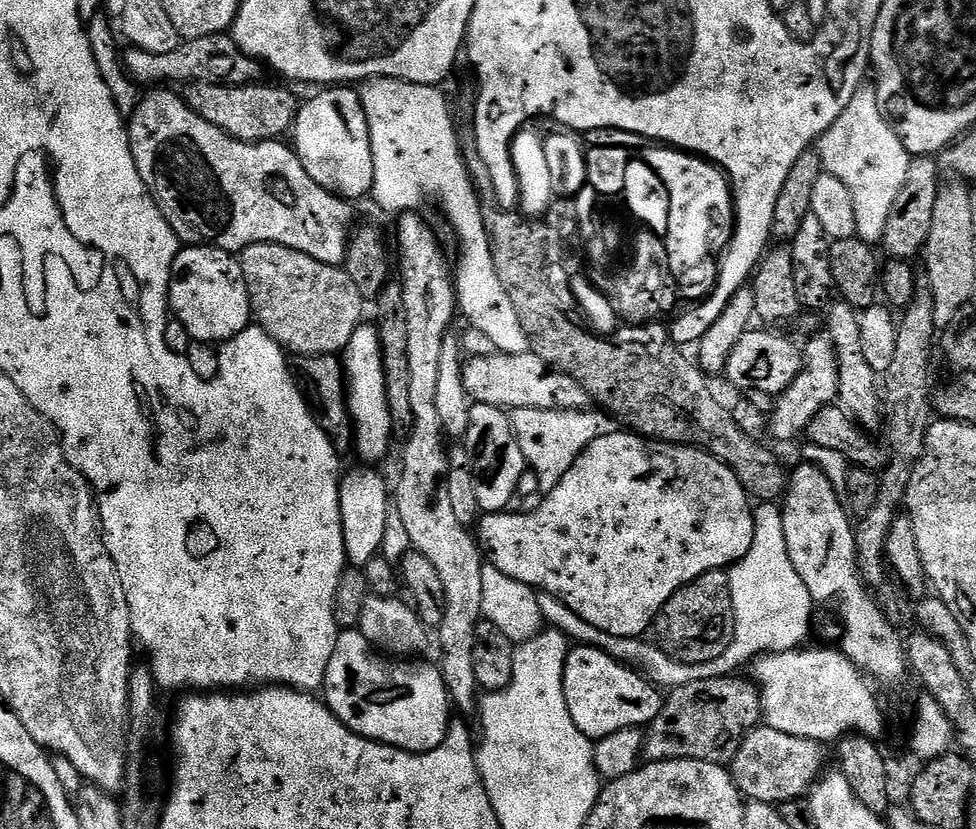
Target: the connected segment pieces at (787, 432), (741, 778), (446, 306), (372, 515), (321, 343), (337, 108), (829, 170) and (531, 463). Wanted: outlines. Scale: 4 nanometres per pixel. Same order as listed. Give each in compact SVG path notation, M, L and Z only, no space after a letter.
M827 335L816 336L802 348L802 367L798 378L775 401L775 411L770 416L770 432L780 440L792 440L809 431L818 410L837 399L839 390L839 362L836 348Z
M757 726L739 741L735 749L736 757L730 763L732 781L736 783L740 795L749 801L773 806L791 804L807 797L821 779L825 769L824 752L820 748L823 747L817 741Z
M415 211L405 212L399 217L400 229L396 232L396 244L400 247L400 277L398 277L398 283L402 294L404 295L404 313L406 314L406 346L408 347L408 357L410 358L410 402L408 403L408 412L410 417L412 416L412 433L408 436L408 445L404 448L404 465L400 468L400 481L394 484L394 506L402 514L403 525L406 526L407 533L410 536L411 547L415 551L420 552L426 558L430 558L430 566L434 566L434 570L438 570L438 578L442 578L442 590L446 594L446 606L444 607L444 621L440 624L438 629L438 635L440 635L440 661L438 661L438 667L440 673L444 675L444 684L448 687L448 698L449 701L454 705L460 712L472 712L475 713L478 708L478 685L476 683L476 675L474 674L474 642L476 641L476 626L481 623L482 620L482 570L485 565L480 561L482 560L482 552L478 547L477 541L472 540L468 537L470 534L469 529L459 524L457 516L453 511L453 504L450 502L450 493L447 490L447 478L448 469L450 463L450 456L444 453L444 443L446 443L446 437L443 428L440 426L440 415L438 414L438 398L442 392L442 361L444 359L444 340L450 336L450 330L448 327L452 324L452 319L458 316L457 297L456 297L456 285L454 283L454 272L450 267L448 269L448 260L444 257L444 252L440 249L440 244L436 241L434 233L428 229L427 224L418 216Z
M360 468L341 477L340 513L342 514L342 530L345 561L356 570L362 570L381 551L386 525L387 512L390 505L390 486L370 468Z
M255 244L239 253L238 259L246 278L255 323L270 338L274 338L274 342L278 342L285 353L297 357L335 356L344 352L356 328L365 319L366 301L343 267L323 264L310 258L310 254L290 250L281 244Z
M346 86L328 88L318 96L304 103L299 107L296 115L296 122L292 130L292 135L296 140L294 150L303 164L303 168L314 182L337 195L341 199L356 201L356 198L367 197L373 186L373 150L370 146L369 122L366 118L365 110L361 106L359 93Z
M871 83L860 85L838 122L820 137L818 155L823 171L850 190L857 237L865 244L879 245L886 234L886 222L896 208L898 194L906 186L910 157L896 131L888 125Z
M518 408L511 413L512 428L516 433L518 446L530 472L537 476L541 489L551 490L562 482L566 470L590 446L598 435L592 425L591 411L560 412L559 410L538 410L537 408Z

